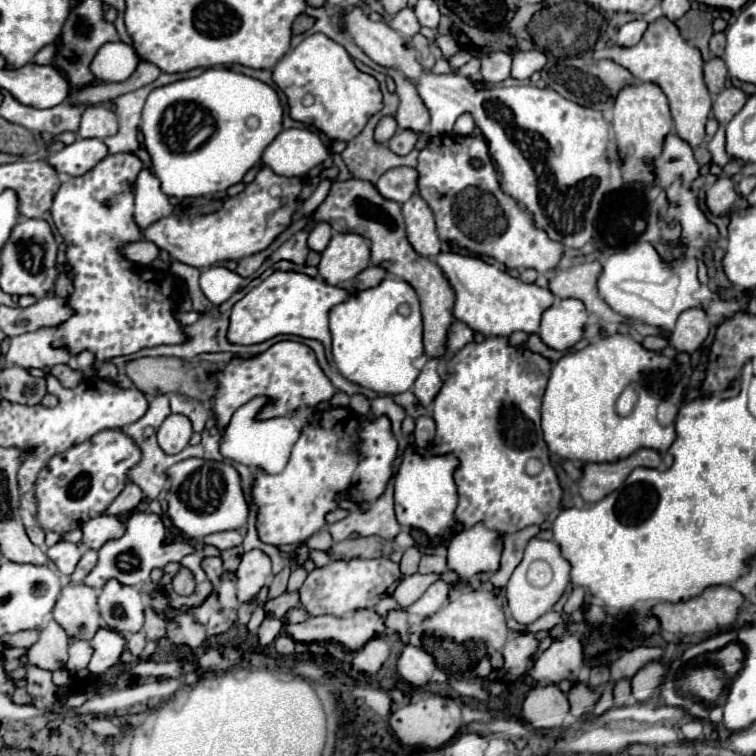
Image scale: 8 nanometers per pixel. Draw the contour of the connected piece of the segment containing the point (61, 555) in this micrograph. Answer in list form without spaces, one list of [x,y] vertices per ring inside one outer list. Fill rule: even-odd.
[[[65,540],[57,542],[55,546],[51,546],[51,548],[47,550],[47,556],[55,562],[55,566],[57,566],[63,574],[71,574],[71,572],[75,570],[81,554],[83,554],[83,552],[81,552],[81,548],[79,548],[77,544],[71,544],[71,542],[65,542]]]

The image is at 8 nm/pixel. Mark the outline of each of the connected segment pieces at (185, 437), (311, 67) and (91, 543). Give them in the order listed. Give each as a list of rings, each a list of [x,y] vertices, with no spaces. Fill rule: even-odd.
[[[171,414],[165,418],[165,422],[157,430],[159,446],[167,454],[177,454],[181,452],[191,438],[191,420],[183,414]]]
[[[321,32],[307,36],[295,50],[289,50],[279,60],[279,64],[273,68],[273,82],[285,92],[289,100],[291,118],[315,126],[329,140],[347,142],[355,138],[365,128],[367,120],[383,108],[379,82],[371,74],[357,70],[347,50]],[[307,94],[313,96],[311,106],[303,104]]]
[[[101,514],[97,518],[91,518],[87,522],[81,524],[83,530],[83,544],[87,548],[99,550],[107,540],[115,540],[119,536],[123,536],[123,520],[119,520],[119,516],[109,516],[109,514]]]

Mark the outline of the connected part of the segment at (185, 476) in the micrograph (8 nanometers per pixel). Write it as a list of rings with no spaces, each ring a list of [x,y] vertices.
[[[187,458],[167,470],[171,478],[169,510],[173,526],[193,540],[199,540],[213,532],[239,530],[249,516],[249,504],[245,500],[239,472],[229,462],[215,462],[203,458]]]

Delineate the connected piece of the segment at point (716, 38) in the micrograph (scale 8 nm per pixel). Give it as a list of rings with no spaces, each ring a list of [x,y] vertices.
[[[723,32],[713,34],[713,38],[709,42],[709,48],[711,48],[713,56],[723,56],[723,50],[725,50],[725,34]]]

